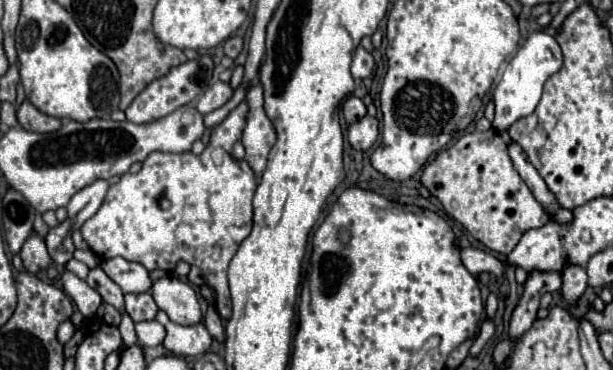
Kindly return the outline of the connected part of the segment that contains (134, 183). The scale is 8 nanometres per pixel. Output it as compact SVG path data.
M243 101L235 107L229 117L224 119L211 132L210 141L203 151L203 155L193 153L151 153L139 173L125 173L121 181L109 187L109 193L99 207L99 211L87 219L81 227L81 235L87 241L89 249L97 257L123 257L127 261L137 261L149 271L161 269L173 273L179 261L197 265L203 271L205 283L215 291L217 297L217 311L221 319L231 317L231 295L227 285L227 267L237 253L243 239L251 233L253 221L253 193L257 187L257 179L253 169L245 159L235 159L232 155L233 145L241 139L245 126L245 115L249 107Z

